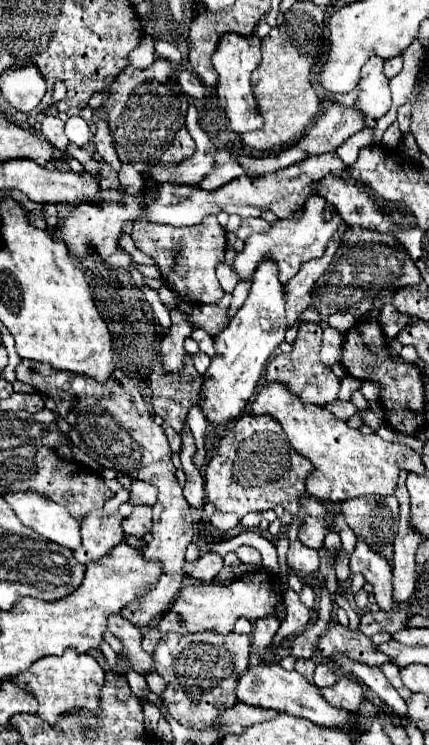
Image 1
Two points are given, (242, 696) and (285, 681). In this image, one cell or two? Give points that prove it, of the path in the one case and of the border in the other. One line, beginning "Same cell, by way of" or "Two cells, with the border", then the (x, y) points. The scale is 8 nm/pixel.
Same cell, by way of (264, 689)

